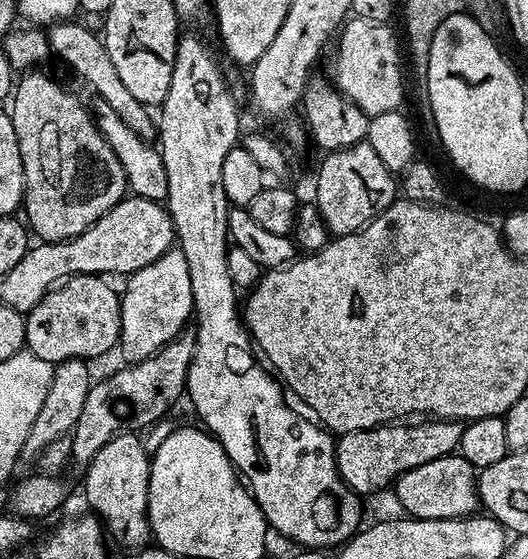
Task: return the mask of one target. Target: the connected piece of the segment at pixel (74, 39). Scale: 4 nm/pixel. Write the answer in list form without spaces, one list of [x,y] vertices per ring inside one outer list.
[[[70,18],[54,24],[48,29],[49,47],[54,57],[58,56],[71,71],[77,76],[82,76],[91,87],[98,93],[100,100],[107,102],[111,110],[115,110],[116,116],[121,119],[139,138],[153,142],[159,136],[159,124],[150,109],[139,98],[135,98],[127,91],[127,85],[119,78],[119,73],[115,71],[115,66],[111,63],[111,54],[107,54],[105,41],[100,35],[97,36],[85,24],[76,24],[76,19]]]

